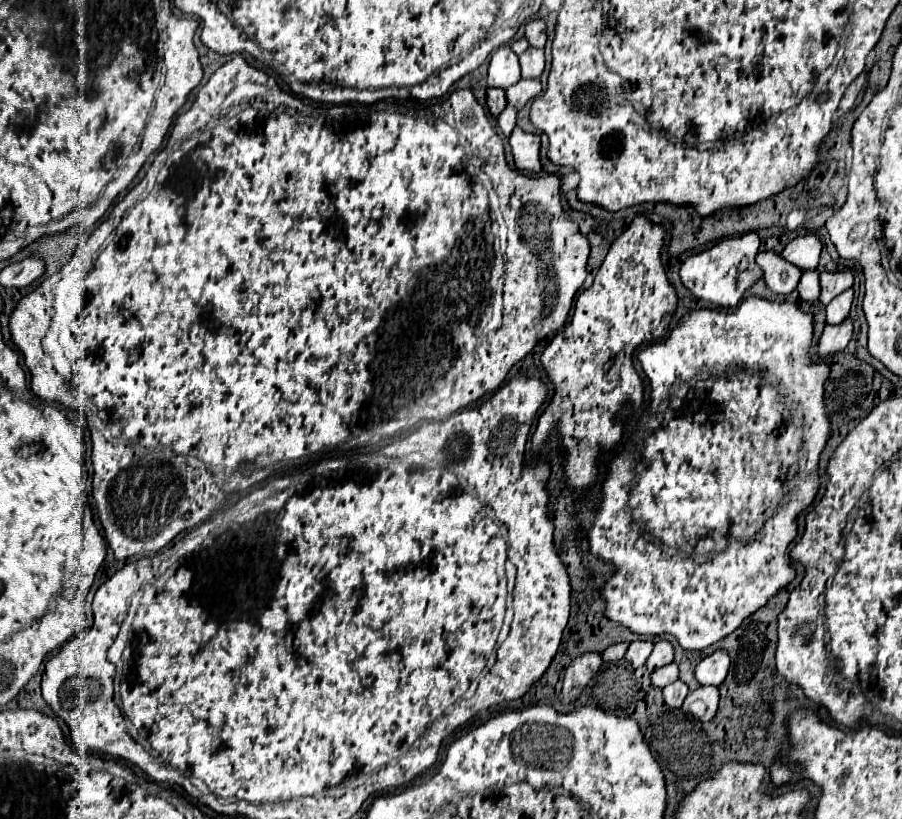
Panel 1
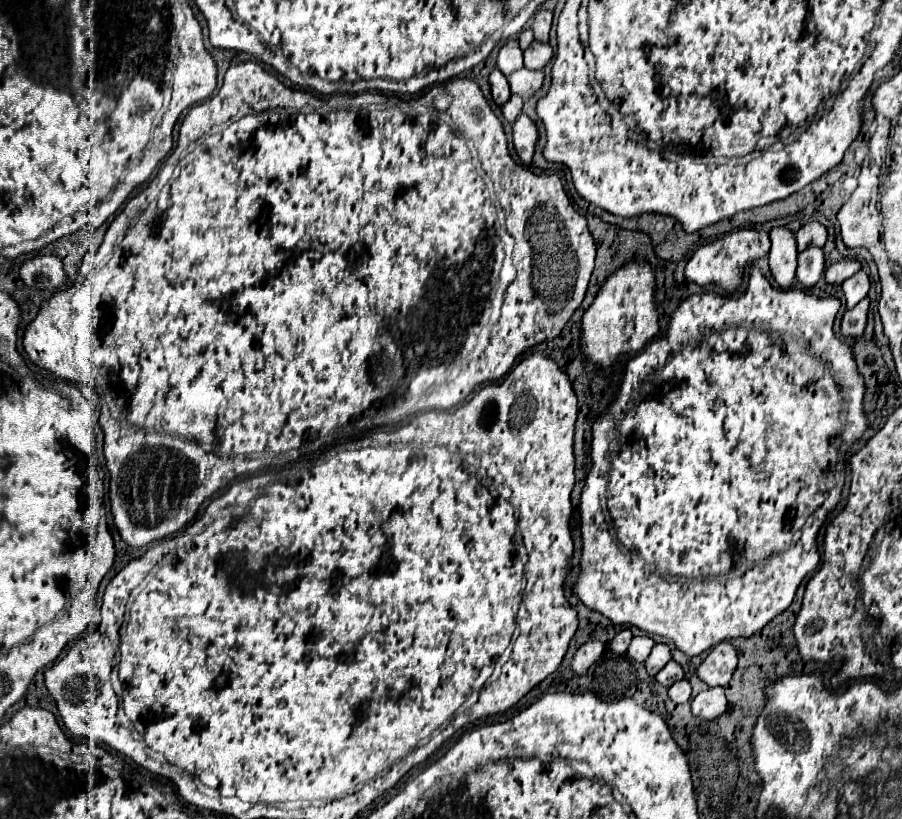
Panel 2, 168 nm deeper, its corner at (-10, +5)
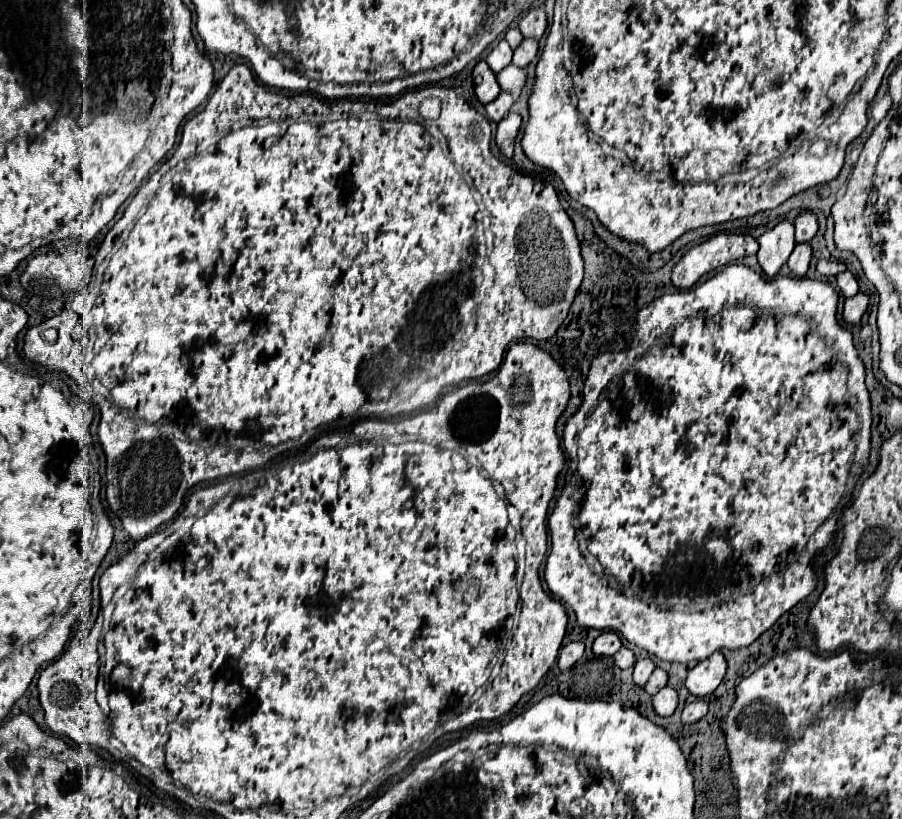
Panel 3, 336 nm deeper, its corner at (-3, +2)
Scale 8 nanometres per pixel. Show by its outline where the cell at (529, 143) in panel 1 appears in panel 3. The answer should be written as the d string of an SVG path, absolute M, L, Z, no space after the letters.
M509 113L499 125L497 125L497 147L501 149L501 153L511 159L513 157L513 149L515 149L515 139L519 135L521 129L521 115L517 113Z

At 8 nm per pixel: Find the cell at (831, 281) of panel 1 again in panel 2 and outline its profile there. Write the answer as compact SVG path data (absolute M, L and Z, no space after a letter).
M842 258L840 262L834 262L828 266L826 270L826 280L830 284L842 284L846 278L850 278L852 274L856 274L860 270L860 262L858 260L850 260L850 258Z

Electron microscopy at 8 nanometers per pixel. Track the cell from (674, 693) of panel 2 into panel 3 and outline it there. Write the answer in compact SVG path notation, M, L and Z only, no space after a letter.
M663 687L655 697L653 697L653 707L657 715L669 717L677 709L677 691L673 687Z

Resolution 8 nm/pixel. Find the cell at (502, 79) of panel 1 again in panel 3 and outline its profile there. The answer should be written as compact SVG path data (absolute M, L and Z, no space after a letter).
M501 39L499 43L497 43L497 47L487 55L487 63L489 63L489 67L495 71L495 73L499 73L501 69L505 69L509 63L511 63L511 55L513 55L513 49L509 47L509 43L505 41L505 39Z

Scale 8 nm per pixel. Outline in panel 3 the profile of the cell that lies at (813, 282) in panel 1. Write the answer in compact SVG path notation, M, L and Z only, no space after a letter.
M809 243L795 245L795 249L787 261L787 267L791 269L791 273L795 277L803 277L809 269L809 263L811 263L811 245Z

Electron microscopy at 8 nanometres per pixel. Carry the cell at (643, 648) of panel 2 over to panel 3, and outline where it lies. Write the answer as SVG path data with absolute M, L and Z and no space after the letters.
M621 647L621 649L615 653L613 659L615 659L617 667L629 669L629 667L633 667L633 663L635 663L635 653L633 653L631 649L627 649L627 647Z

